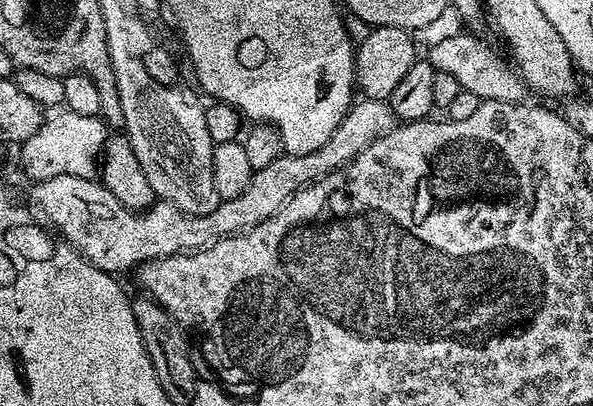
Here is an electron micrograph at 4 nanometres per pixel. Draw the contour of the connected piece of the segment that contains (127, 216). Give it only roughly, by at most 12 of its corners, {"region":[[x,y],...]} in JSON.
{"region":[[361,98],[322,149],[282,153],[208,215],[143,213],[103,182],[33,182],[37,209],[103,271],[199,251],[277,215],[397,123]]}

